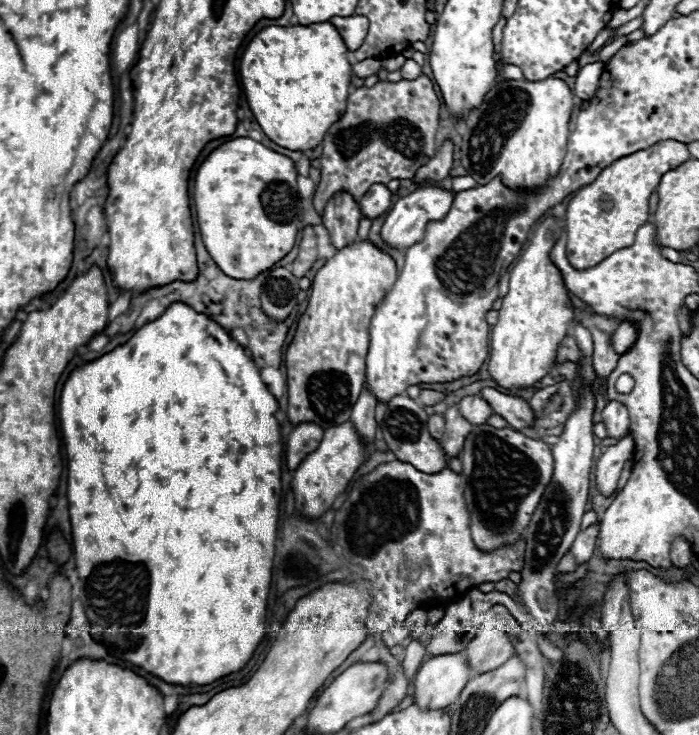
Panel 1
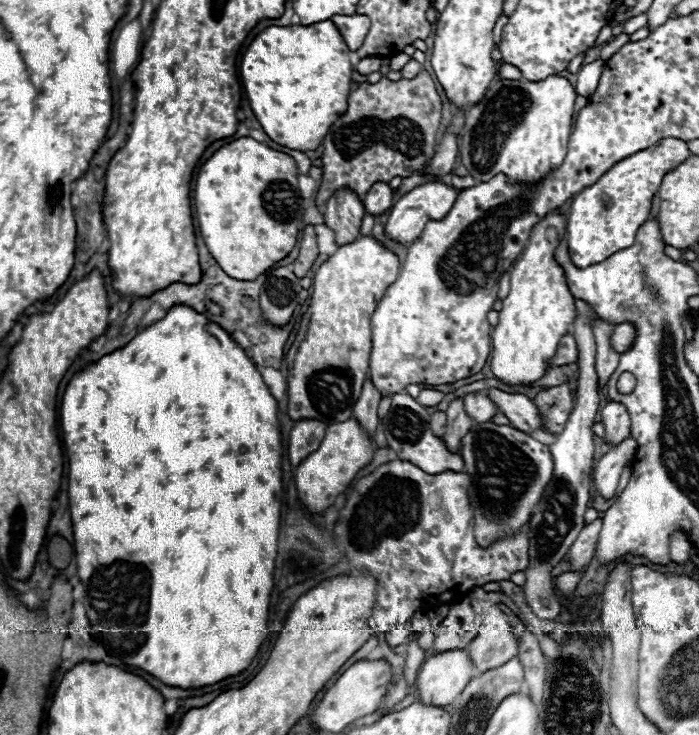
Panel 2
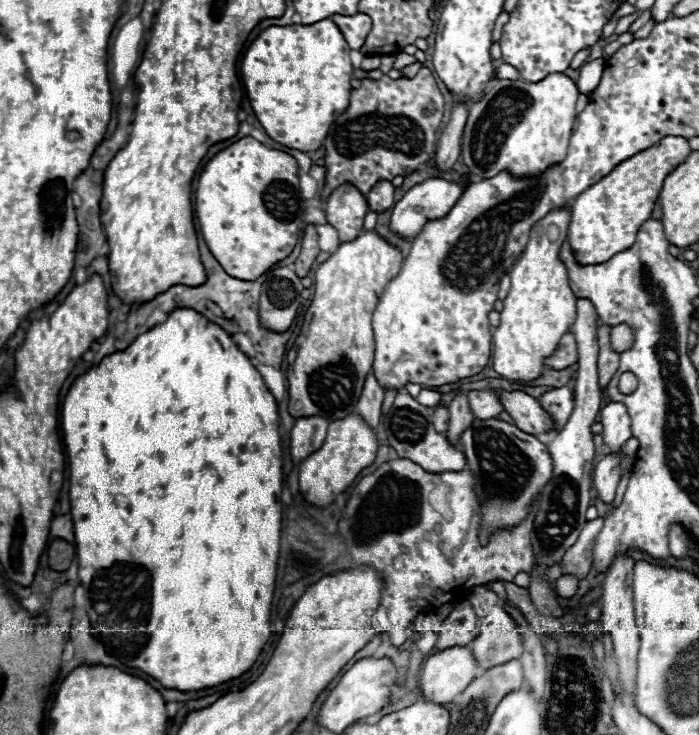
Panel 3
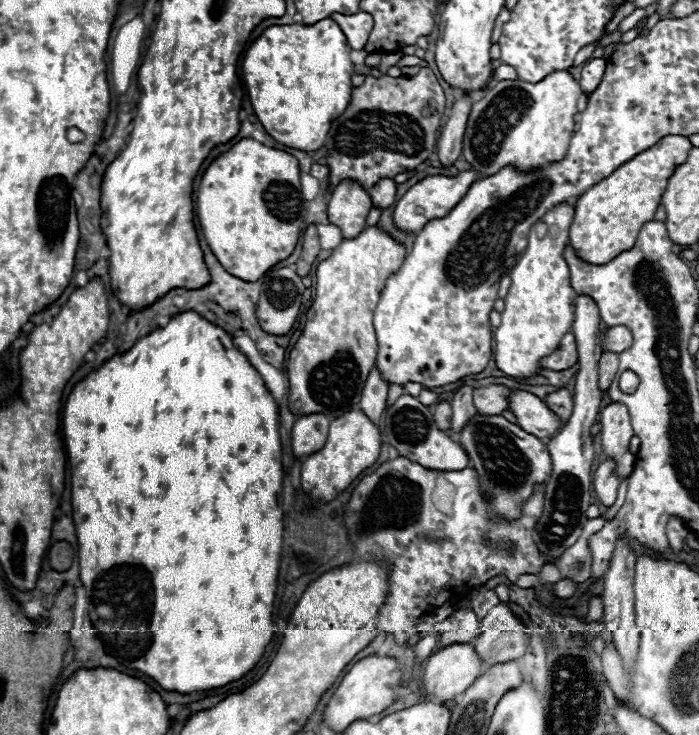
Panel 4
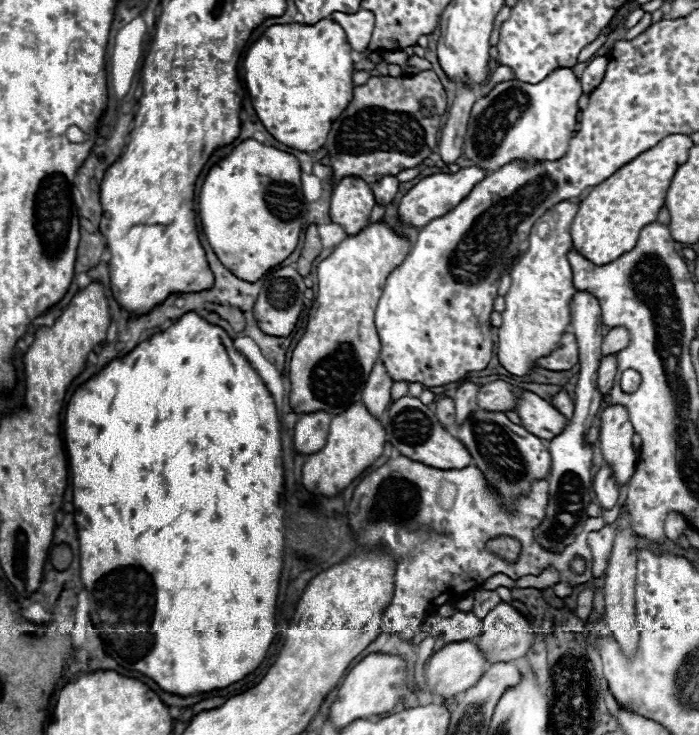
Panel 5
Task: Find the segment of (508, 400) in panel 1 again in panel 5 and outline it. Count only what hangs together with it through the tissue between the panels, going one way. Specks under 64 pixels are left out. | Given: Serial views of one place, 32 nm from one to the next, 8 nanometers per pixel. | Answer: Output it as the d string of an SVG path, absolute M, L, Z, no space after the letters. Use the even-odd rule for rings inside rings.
M522 392L518 396L514 412L520 416L520 424L530 434L536 434L538 438L546 440L552 440L556 434L560 434L560 430L564 430L568 422L558 410L554 410L546 400L532 392Z

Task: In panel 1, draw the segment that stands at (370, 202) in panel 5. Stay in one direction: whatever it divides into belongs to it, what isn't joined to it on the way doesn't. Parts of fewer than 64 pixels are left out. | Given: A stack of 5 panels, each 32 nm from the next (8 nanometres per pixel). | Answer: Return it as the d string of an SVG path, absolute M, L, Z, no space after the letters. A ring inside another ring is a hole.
M336 192L322 214L322 226L330 234L330 244L340 250L356 242L358 224L360 224L360 208L358 202L352 200L346 192Z

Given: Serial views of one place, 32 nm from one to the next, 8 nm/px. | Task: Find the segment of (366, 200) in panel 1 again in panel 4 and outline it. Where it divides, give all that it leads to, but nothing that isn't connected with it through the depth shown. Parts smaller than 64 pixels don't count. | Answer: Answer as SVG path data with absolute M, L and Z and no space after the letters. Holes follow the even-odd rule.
M382 178L380 182L376 182L370 188L370 200L372 200L372 208L388 208L394 204L394 196L396 196L396 184L390 178Z

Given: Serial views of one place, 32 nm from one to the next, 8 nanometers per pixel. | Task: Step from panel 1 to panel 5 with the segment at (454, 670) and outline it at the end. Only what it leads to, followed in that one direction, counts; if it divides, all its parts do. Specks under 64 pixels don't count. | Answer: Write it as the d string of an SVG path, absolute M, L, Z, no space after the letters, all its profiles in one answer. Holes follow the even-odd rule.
M452 642L432 654L426 666L426 684L448 700L474 686L488 668L474 642Z

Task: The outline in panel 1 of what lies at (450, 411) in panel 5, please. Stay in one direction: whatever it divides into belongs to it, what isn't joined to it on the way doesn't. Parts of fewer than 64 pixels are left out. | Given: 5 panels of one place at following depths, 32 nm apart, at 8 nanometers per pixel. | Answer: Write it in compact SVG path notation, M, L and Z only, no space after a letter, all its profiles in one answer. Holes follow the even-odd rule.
M434 414L428 420L428 432L434 440L440 440L444 434L444 416L442 414Z

